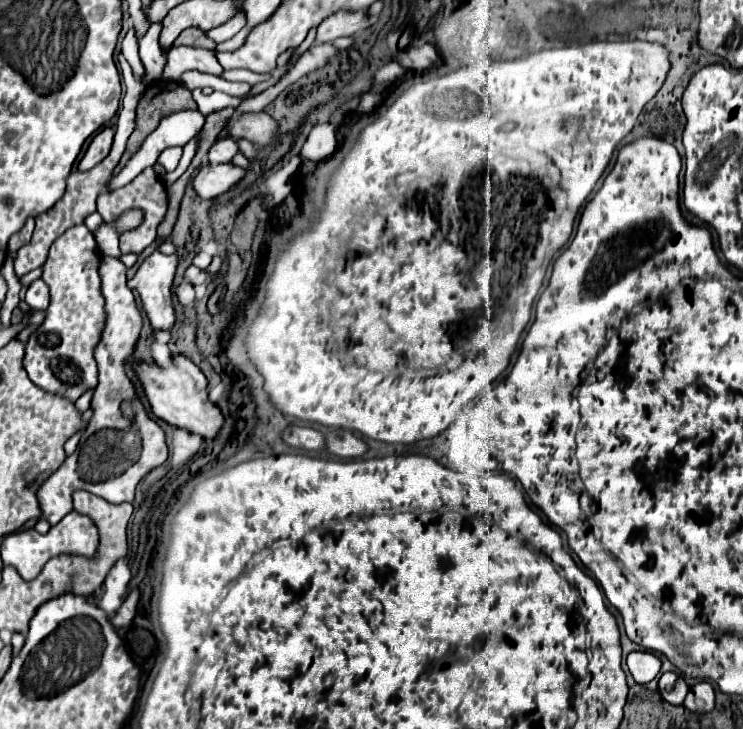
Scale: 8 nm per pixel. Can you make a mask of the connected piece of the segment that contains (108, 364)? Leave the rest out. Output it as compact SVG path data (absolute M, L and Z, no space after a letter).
M102 256L100 264L100 278L102 278L102 296L106 300L106 328L102 332L102 340L96 348L96 362L100 370L100 382L94 390L94 398L90 404L90 417L84 432L97 432L104 428L123 430L126 419L120 414L120 404L128 398L136 398L136 388L126 374L126 364L132 360L136 352L140 332L142 332L142 316L136 308L132 290L126 286L126 266L110 256Z

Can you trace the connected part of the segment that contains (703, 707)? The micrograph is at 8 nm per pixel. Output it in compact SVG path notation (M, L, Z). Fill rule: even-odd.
M698 682L696 686L692 686L684 700L684 706L692 712L712 712L714 704L716 704L716 694L712 684L708 682Z

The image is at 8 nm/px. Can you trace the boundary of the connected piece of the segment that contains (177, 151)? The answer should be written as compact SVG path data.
M169 147L162 151L160 156L157 159L157 163L159 163L165 169L166 173L174 171L178 164L179 159L182 155L181 147Z

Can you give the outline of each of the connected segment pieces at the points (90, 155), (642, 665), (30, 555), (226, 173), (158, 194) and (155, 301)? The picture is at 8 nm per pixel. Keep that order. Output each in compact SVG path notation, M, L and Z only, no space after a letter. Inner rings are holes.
M106 126L102 132L98 132L98 134L94 136L94 140L90 142L84 158L80 160L78 170L90 170L90 168L94 168L98 162L102 162L102 160L108 156L110 148L112 148L112 140L114 140L114 128Z
M646 650L630 652L626 664L638 684L648 684L650 680L654 680L660 674L660 666L662 666L660 658L652 652L646 652Z
M70 512L64 516L64 522L58 522L58 526L52 526L48 534L38 534L36 530L20 530L3 539L1 545L1 558L5 566L11 565L24 580L32 580L40 574L42 566L58 554L78 554L78 556L96 556L96 548L100 544L100 532L96 532L96 526L92 524L92 518Z
M218 164L218 166L202 166L196 178L192 180L196 192L204 200L214 200L228 190L232 190L242 178L246 176L246 170L234 166L234 164Z
M146 168L144 172L140 172L130 184L126 184L124 188L118 188L118 190L114 190L114 192L104 192L104 194L100 194L100 198L98 198L98 212L102 214L102 218L108 222L108 224L112 224L112 222L116 222L120 216L122 216L122 212L126 212L126 210L134 210L134 208L138 208L138 210L142 210L144 212L144 220L142 220L142 236L146 236L146 242L142 242L142 248L140 248L140 244L138 244L138 236L140 236L140 228L134 228L134 230L130 230L130 246L134 248L134 252L140 252L140 250L144 250L146 246L150 246L152 242L154 242L154 236L156 236L156 232L154 232L154 228L164 220L164 216L166 216L166 210L168 210L168 192L166 192L166 186L164 186L164 182L162 182L162 178L154 172L154 168Z
M154 250L138 268L130 280L130 288L136 288L142 306L150 318L154 330L172 330L176 324L176 312L172 306L172 280L176 274L178 256L166 256Z

